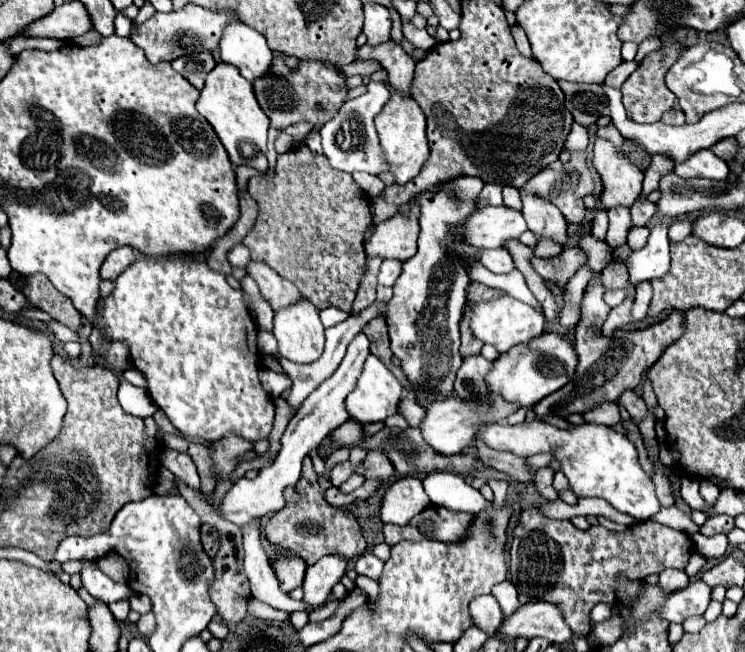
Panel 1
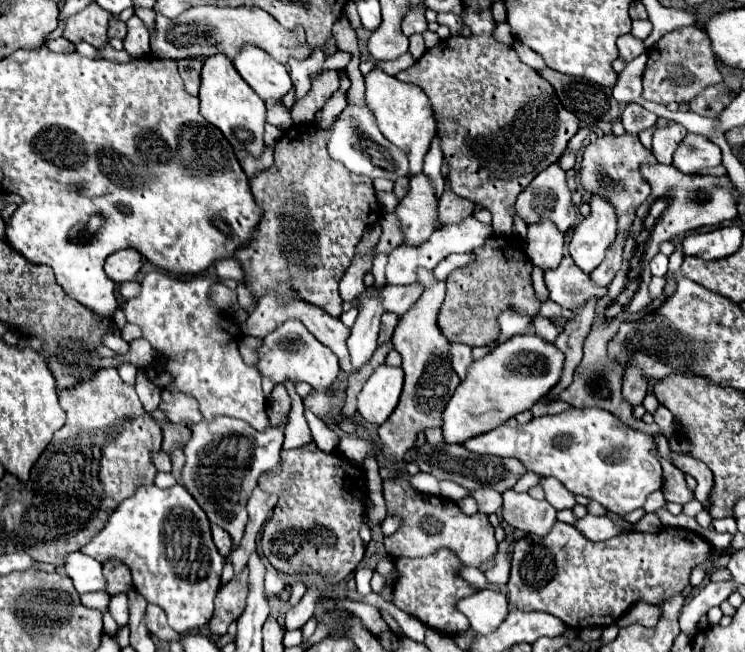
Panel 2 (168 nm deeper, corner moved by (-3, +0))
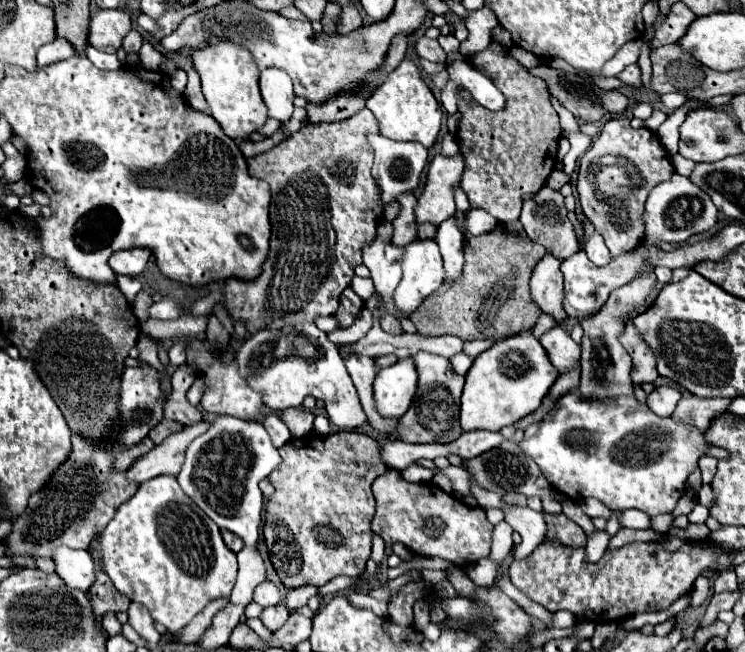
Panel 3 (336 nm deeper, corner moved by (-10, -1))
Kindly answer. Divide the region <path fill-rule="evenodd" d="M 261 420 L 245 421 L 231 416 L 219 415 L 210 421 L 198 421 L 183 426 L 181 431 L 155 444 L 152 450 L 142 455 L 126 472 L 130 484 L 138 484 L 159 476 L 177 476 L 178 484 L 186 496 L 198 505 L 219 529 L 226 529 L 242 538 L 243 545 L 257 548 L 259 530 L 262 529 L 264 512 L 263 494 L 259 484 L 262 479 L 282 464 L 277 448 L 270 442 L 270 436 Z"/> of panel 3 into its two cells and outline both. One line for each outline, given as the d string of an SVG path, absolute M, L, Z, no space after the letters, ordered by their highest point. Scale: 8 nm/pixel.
M219 415L211 421L206 433L195 437L188 445L185 460L179 470L177 481L186 496L198 505L219 529L226 529L242 538L243 545L257 548L259 530L262 529L264 512L263 494L259 484L262 479L282 464L277 448L270 442L270 436L261 420L245 421L231 416Z
M198 421L183 426L181 431L166 437L165 441L155 444L152 450L142 455L126 472L130 484L138 484L159 476L178 476L185 460L188 445L210 429L210 421Z

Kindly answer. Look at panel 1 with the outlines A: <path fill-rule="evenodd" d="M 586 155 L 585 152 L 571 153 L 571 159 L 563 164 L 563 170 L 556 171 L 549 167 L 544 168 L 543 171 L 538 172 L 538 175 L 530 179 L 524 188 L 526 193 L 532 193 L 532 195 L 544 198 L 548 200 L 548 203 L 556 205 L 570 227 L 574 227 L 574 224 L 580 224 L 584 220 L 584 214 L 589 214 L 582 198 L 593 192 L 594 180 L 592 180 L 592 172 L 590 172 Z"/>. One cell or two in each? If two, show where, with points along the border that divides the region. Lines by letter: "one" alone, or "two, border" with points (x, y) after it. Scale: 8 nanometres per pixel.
A: one

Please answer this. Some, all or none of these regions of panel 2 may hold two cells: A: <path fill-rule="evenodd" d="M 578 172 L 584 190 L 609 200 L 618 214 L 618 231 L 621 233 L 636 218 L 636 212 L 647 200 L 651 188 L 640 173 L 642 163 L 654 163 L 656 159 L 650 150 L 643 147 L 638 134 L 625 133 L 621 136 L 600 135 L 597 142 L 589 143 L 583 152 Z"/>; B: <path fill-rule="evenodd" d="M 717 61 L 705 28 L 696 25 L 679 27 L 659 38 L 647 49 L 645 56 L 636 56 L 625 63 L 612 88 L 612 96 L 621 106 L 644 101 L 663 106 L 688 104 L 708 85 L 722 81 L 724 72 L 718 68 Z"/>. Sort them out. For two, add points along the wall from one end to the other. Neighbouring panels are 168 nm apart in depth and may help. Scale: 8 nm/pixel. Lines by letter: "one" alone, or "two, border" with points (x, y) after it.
A: one
B: two, border (645, 56), (641, 75), (641, 101)

